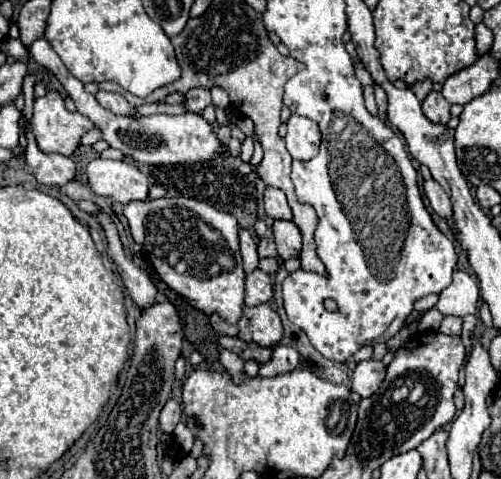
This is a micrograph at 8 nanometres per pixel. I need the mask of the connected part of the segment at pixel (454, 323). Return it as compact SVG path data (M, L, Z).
M444 317L442 325L440 325L440 333L444 333L444 335L460 335L460 327L462 327L460 317Z

